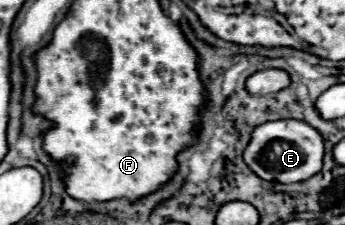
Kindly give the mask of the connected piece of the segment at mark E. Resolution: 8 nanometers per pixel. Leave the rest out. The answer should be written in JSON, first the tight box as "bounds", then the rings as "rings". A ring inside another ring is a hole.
{"bounds":[244,119,324,183],"rings":[[[294,119],[284,121],[268,121],[258,125],[252,135],[250,143],[244,149],[244,163],[250,167],[264,181],[278,181],[278,183],[296,183],[310,179],[322,167],[324,143],[316,129],[308,127],[308,123],[300,123]]]}

